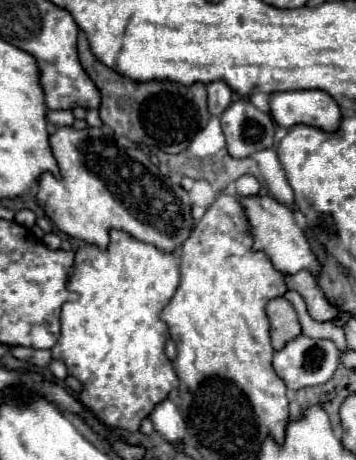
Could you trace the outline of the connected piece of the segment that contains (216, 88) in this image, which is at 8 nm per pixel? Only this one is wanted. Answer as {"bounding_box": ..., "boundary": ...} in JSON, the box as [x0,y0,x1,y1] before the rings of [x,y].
{"bounding_box":[208,81,232,117],"boundary":[[[214,81],[208,85],[208,111],[212,117],[220,117],[232,103],[232,91],[224,81]]]}

